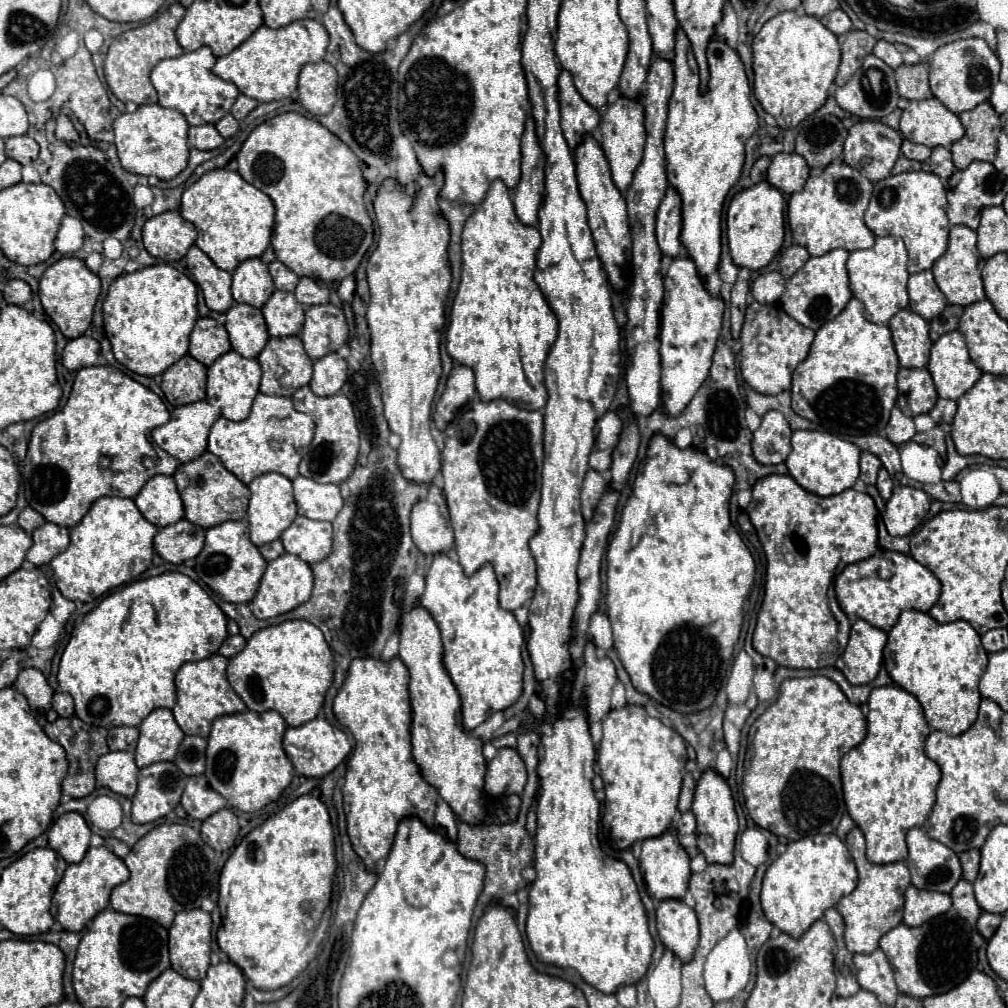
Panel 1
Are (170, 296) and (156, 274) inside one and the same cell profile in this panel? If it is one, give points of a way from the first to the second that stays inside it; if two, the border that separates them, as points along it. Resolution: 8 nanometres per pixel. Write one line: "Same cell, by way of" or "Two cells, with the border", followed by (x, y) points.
Same cell, by way of (160, 289)

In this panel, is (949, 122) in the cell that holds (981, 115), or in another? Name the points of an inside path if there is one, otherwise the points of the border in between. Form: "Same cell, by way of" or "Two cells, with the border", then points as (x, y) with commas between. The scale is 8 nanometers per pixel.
Two cells, with the border (950, 148), (955, 141), (959, 141), (965, 135), (965, 128), (959, 116)

